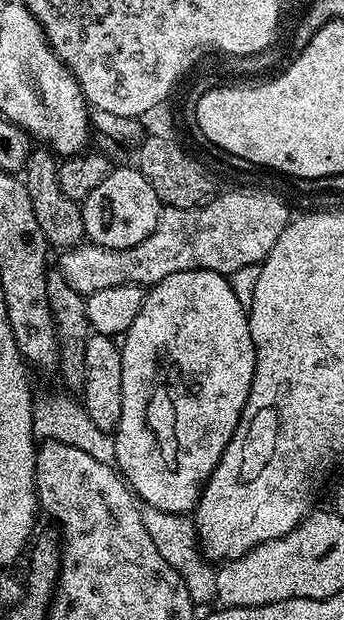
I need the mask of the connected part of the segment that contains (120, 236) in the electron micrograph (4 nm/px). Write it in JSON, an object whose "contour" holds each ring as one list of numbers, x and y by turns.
{"contour":[[133,165,111,169,80,205,86,238,95,246,113,250,140,244,140,240,147,238,158,227,164,209,162,201,156,196,156,188,152,188,152,184,148,184,146,177]]}

